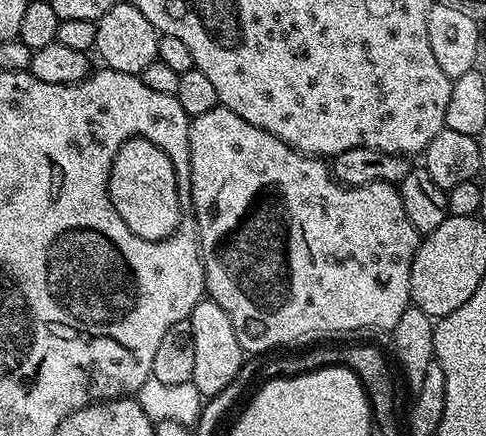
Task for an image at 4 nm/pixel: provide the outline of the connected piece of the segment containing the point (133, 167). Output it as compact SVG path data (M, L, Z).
M142 137L125 141L123 147L113 154L113 166L109 168L109 198L119 219L123 219L139 239L151 241L155 235L168 234L171 229L169 221L177 223L182 220L183 195L177 189L177 169L162 149Z

